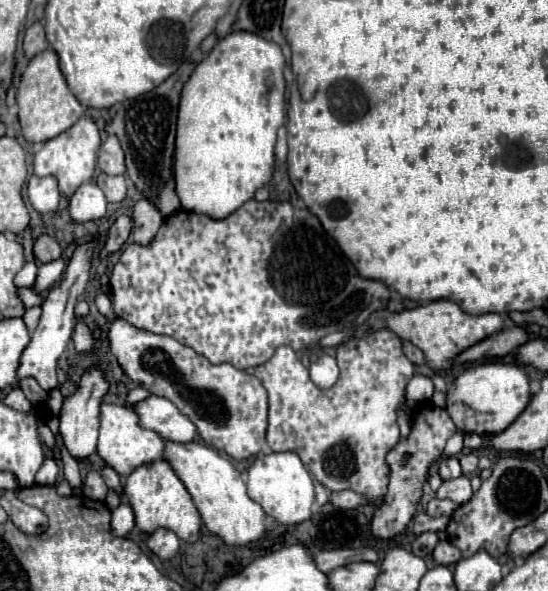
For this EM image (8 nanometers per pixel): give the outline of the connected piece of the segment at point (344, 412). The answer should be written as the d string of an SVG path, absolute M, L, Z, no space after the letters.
M387 328L339 344L337 364L339 380L327 390L311 382L307 368L289 346L255 368L255 376L269 392L267 442L273 452L297 452L311 476L327 490L355 490L379 500L387 494L385 458L401 438L397 412L415 368L401 350L401 338Z

